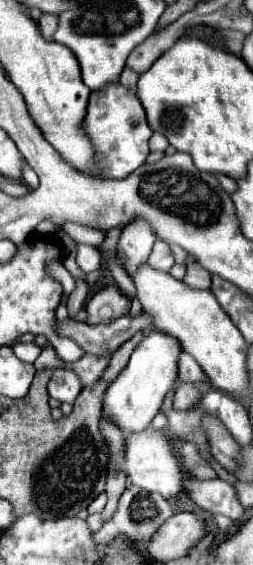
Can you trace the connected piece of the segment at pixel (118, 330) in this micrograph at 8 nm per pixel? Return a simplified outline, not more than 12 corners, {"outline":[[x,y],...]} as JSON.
{"outline":[[144,310],[110,324],[58,322],[86,354],[114,354],[138,330],[152,332]]}

